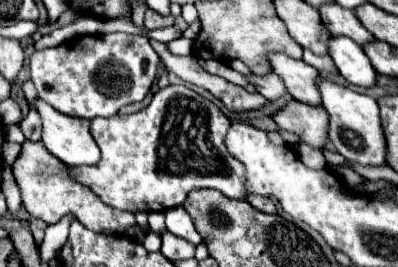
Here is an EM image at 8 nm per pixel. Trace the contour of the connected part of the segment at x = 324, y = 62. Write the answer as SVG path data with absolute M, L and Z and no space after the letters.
M305 50L305 52L303 52L303 60L305 60L309 66L317 68L321 74L323 74L323 72L333 74L333 76L339 74L339 70L335 70L335 64L331 62L329 56L315 56L311 50Z

